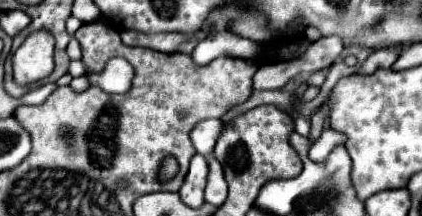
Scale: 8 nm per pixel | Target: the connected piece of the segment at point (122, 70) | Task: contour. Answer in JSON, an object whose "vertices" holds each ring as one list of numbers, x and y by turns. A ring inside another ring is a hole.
{"vertices":[[112,58,104,70,98,73,88,73,88,81,91,85,96,85,104,92,128,92,132,78,134,78,134,68,122,60,122,58]]}

